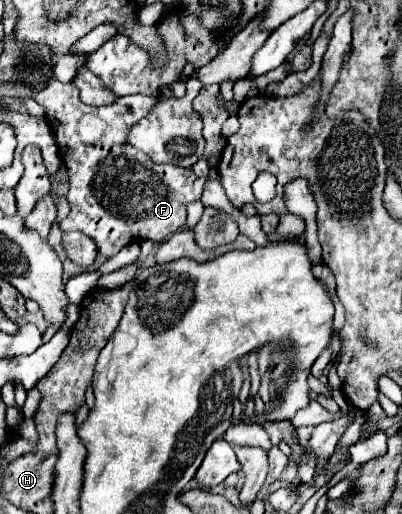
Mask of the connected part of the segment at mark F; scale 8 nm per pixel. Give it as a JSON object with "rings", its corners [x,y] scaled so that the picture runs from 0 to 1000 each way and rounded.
{"rings":[[[137,156],[87,195],[117,214],[152,311],[172,335],[177,366],[167,389],[177,412],[147,436],[157,451],[206,451],[236,471],[246,494],[276,502],[321,471],[366,463],[405,471],[460,440],[460,405],[470,393],[500,385],[515,346],[485,342],[475,327],[386,319],[361,296],[346,296],[316,276],[321,253],[391,202],[391,191],[331,183],[301,187],[276,206],[216,206],[197,195],[187,167]]]}

